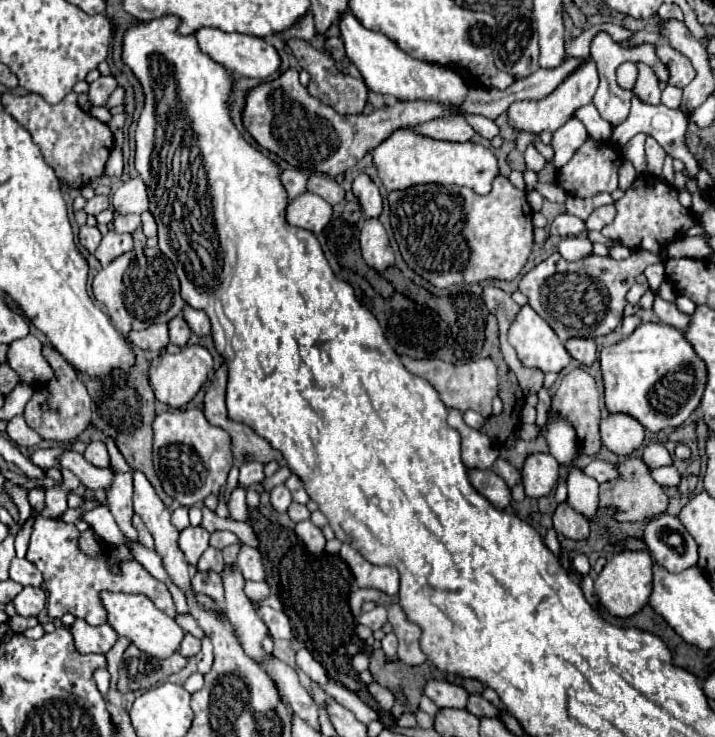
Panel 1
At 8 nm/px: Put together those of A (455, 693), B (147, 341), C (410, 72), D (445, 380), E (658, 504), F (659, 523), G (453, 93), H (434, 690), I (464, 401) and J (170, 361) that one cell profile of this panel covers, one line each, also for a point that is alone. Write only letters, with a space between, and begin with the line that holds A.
A H
B
C G
D I
E
F
J

